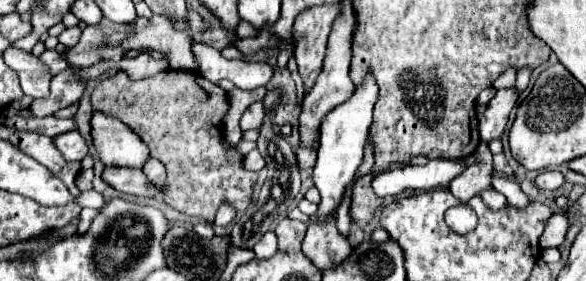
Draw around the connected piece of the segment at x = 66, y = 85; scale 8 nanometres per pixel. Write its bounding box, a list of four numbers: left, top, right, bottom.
[31,67,87,117]

